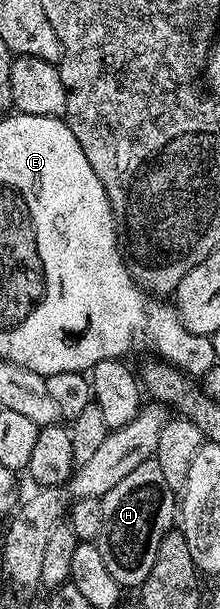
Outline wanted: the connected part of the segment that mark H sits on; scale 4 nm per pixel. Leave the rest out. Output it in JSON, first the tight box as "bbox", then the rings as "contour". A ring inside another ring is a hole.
{"bbox":[97,459,177,587],"contour":[[[152,459],[141,463],[132,473],[125,475],[113,491],[109,491],[99,502],[101,507],[101,531],[97,544],[101,551],[101,559],[105,559],[105,567],[113,579],[117,579],[120,587],[138,587],[143,584],[145,575],[153,568],[153,559],[157,559],[157,546],[161,539],[176,524],[177,521],[177,493],[165,483],[165,474],[161,472],[158,461]]]}

